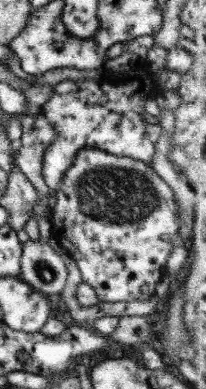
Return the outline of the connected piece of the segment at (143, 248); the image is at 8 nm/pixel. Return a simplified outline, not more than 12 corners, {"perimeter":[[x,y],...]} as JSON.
{"perimeter":[[80,150],[51,238],[103,304],[148,301],[180,188]]}

